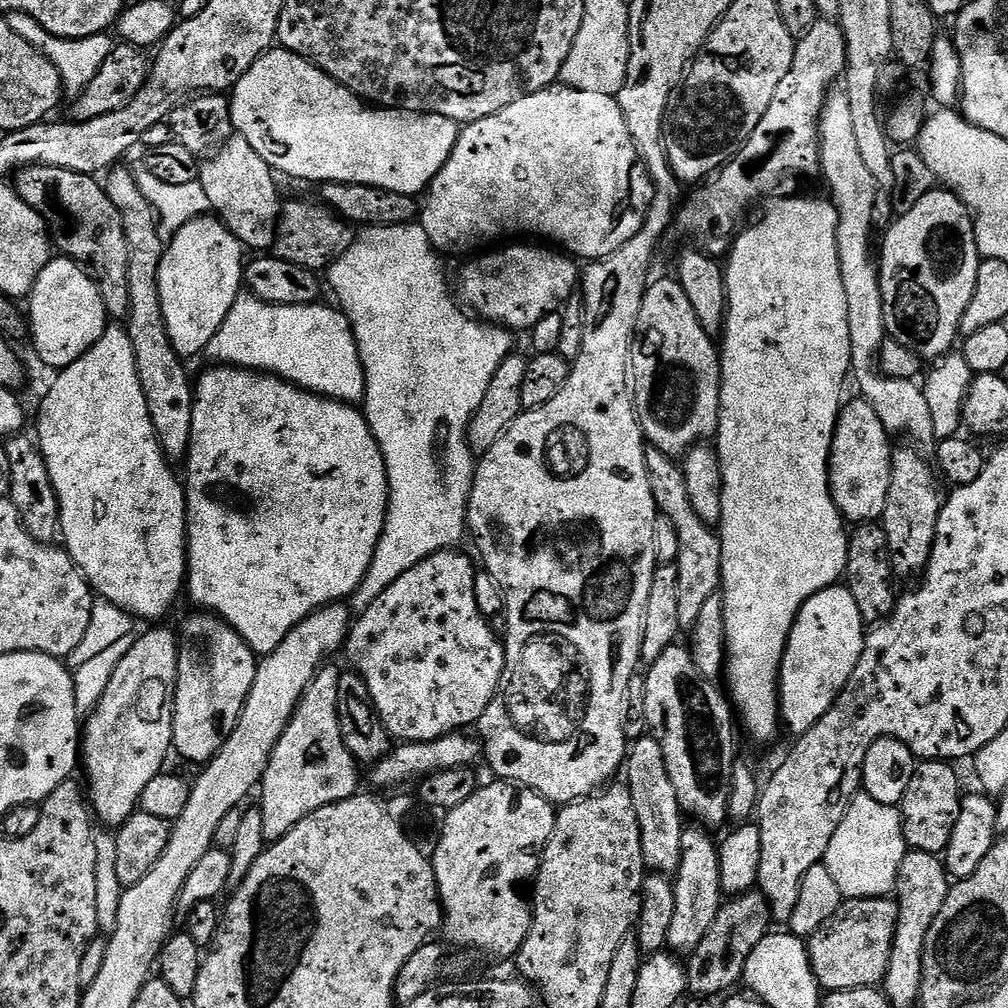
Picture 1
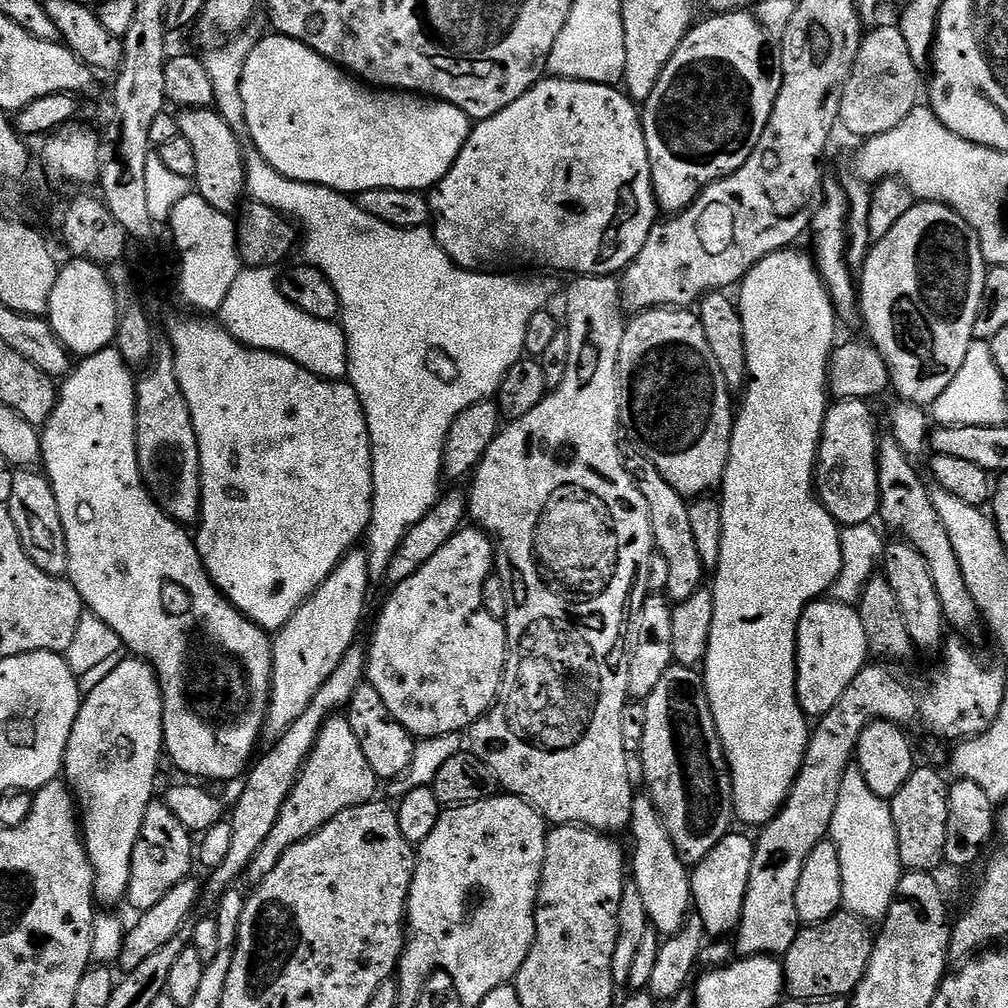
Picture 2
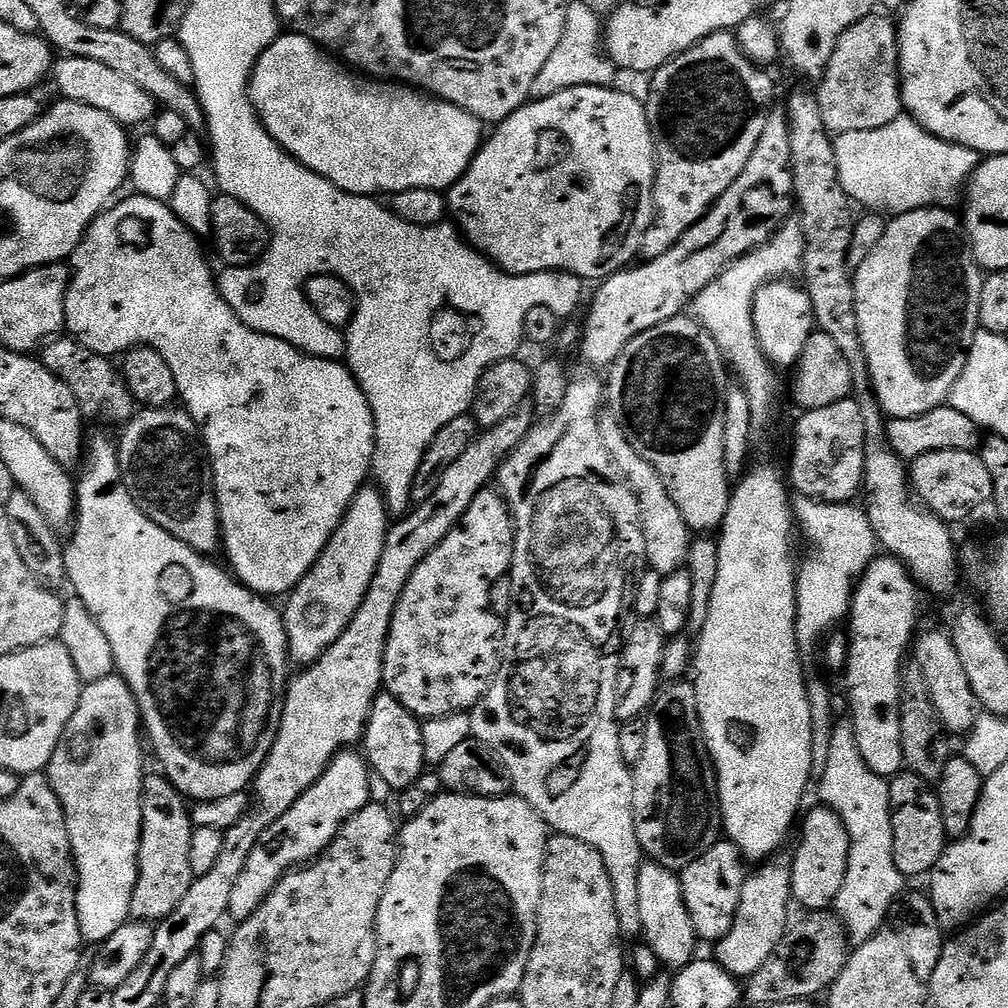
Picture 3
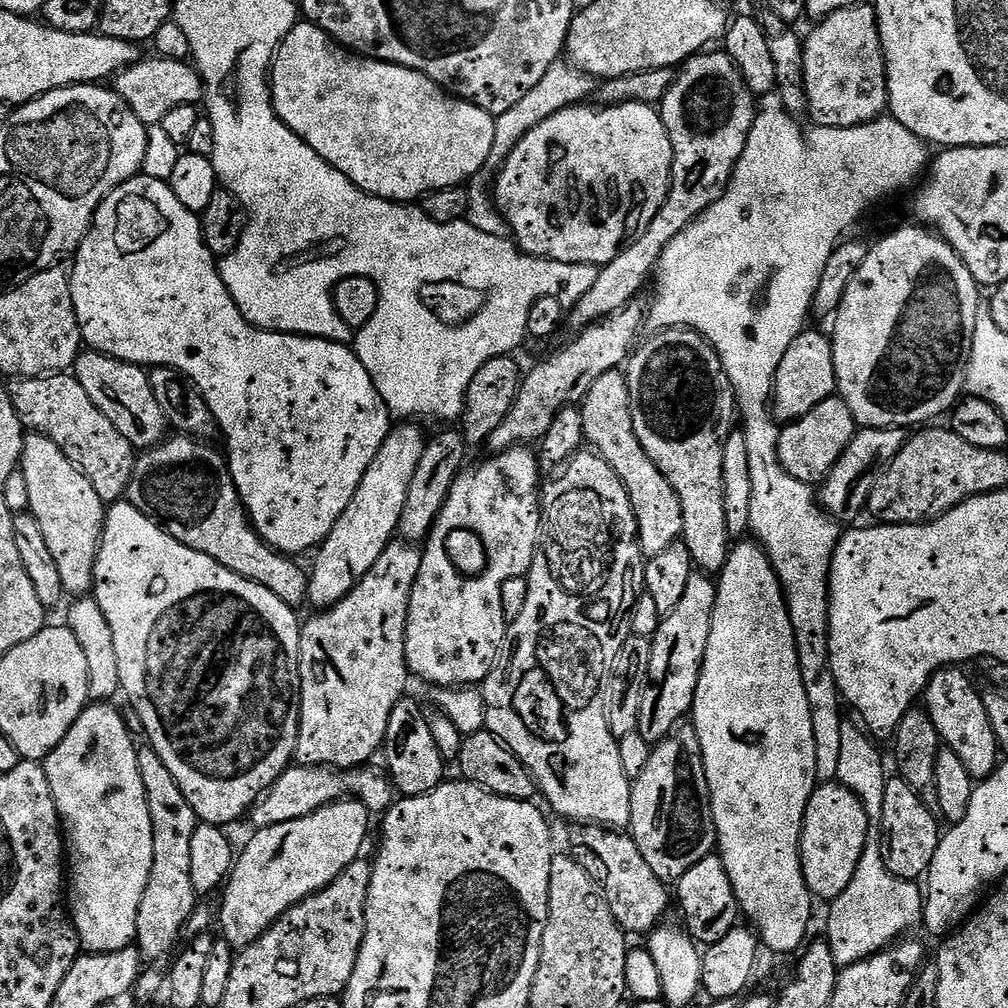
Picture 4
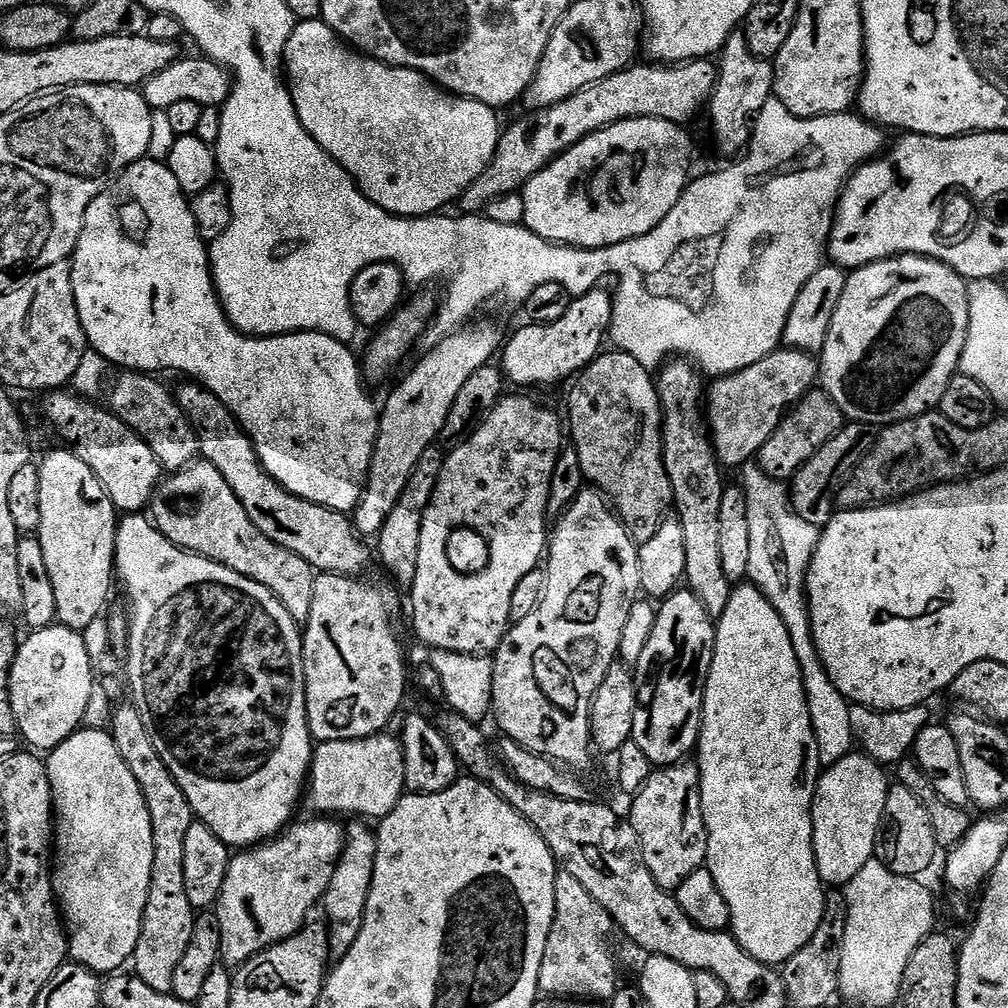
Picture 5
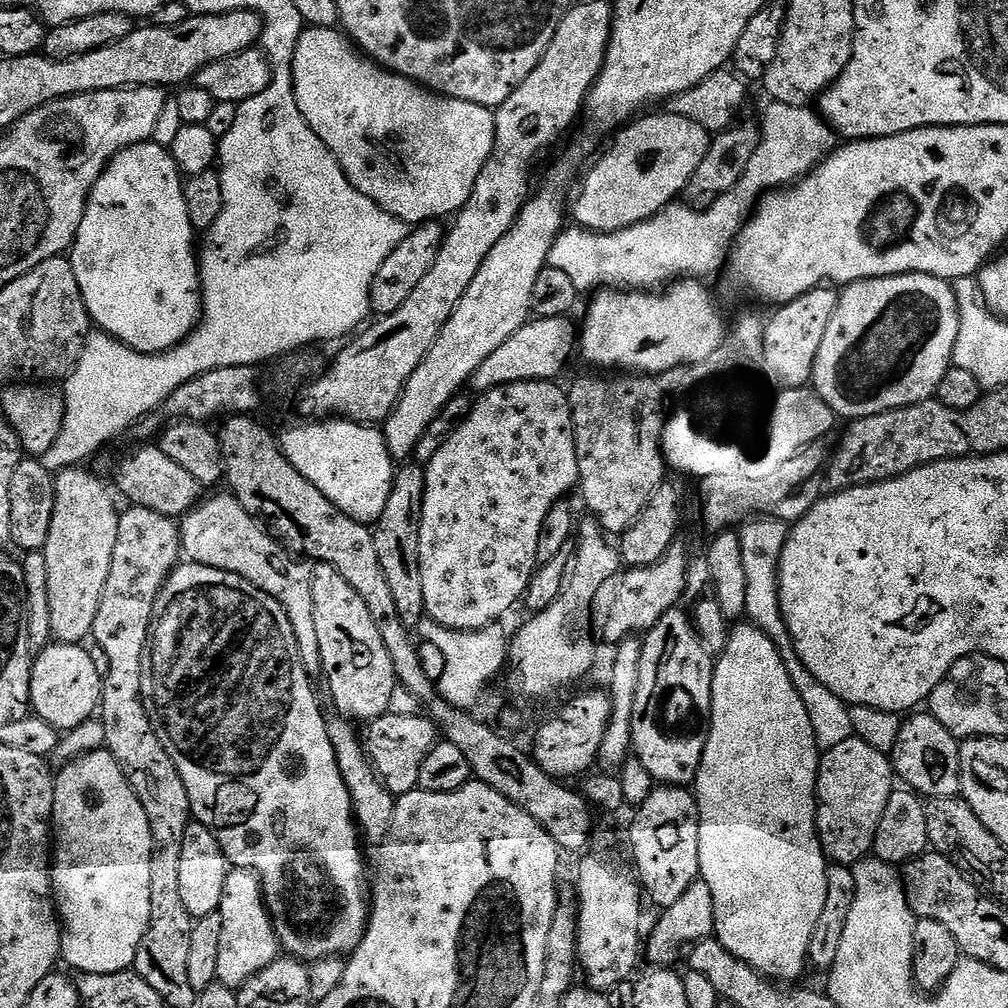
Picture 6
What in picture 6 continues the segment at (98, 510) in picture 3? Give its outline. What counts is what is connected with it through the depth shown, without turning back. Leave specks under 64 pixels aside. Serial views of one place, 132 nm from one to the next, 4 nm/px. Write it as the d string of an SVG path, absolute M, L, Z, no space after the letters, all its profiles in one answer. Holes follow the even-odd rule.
M191 562L181 563L172 571L154 606L150 633L150 691L146 696L148 716L162 746L166 746L166 754L170 754L174 766L178 766L182 782L186 782L195 823L205 824L214 838L218 838L232 868L245 868L260 880L264 905L268 907L280 951L285 957L301 962L347 957L362 942L370 915L370 888L366 880L364 884L364 856L360 853L362 833L352 815L352 799L338 770L328 720L320 713L312 684L313 677L300 661L294 626L290 626L290 618L286 618L286 610L282 610L278 601L233 572Z

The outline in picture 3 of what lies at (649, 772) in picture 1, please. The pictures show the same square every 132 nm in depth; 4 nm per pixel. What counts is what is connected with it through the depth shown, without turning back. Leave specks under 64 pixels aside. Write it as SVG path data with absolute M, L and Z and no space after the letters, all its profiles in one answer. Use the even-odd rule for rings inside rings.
M644 862L640 865L640 877L636 887L635 897L640 900L638 903L638 915L642 929L642 940L648 943L648 948L664 964L669 964L672 970L679 970L697 959L696 944L698 937L694 930L694 922L690 918L690 910L684 901L684 887L680 884L679 875L671 868L664 868L663 865L655 862Z

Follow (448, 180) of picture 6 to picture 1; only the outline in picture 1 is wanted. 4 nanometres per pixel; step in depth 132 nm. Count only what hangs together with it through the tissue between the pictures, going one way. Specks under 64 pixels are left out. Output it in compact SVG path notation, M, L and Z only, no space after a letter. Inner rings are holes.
M283 46L273 47L271 50L259 56L242 74L242 78L231 89L230 103L232 105L232 126L237 133L243 134L246 142L266 158L266 162L272 167L273 172L281 177L293 176L296 180L316 180L320 184L330 182L346 182L347 184L365 184L366 186L378 186L382 190L390 190L398 194L406 194L415 197L416 192L423 193L431 184L432 179L442 170L442 166L450 158L450 154L456 145L458 125L456 121L439 116L433 112L412 112L409 108L393 108L391 106L373 106L365 102L359 96L353 94L345 84L340 84L332 76L326 75L317 64L312 63L307 56L299 56L296 52L290 52Z

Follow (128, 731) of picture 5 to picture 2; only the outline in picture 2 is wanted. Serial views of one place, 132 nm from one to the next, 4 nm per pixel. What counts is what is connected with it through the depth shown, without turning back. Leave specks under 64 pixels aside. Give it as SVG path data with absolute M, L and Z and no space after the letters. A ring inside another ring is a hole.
M153 802L148 805L142 818L142 828L133 848L130 862L130 876L126 904L136 908L137 913L150 910L178 886L178 882L189 879L194 864L194 836L163 802Z

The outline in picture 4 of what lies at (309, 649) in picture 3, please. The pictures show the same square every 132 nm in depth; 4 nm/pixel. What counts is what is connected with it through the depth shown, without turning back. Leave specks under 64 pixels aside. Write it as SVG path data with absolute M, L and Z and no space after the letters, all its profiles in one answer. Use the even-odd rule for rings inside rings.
M400 422L389 431L382 442L374 462L370 462L350 506L342 510L342 518L334 522L330 534L315 553L316 561L308 572L308 599L313 609L323 610L338 603L357 582L382 558L382 550L392 543L397 535L402 509L406 506L406 493L410 491L410 481L418 471L418 462L426 443L426 435L416 422Z

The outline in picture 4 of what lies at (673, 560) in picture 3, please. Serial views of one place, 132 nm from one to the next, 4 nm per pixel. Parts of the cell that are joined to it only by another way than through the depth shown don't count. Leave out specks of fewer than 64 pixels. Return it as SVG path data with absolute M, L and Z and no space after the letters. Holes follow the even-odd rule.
M617 370L602 374L602 378L598 378L594 386L590 386L578 407L582 414L585 441L591 445L596 455L608 463L610 470L618 474L622 486L626 486L626 494L630 498L638 526L641 554L646 558L660 554L662 550L666 550L666 546L684 535L682 502L678 502L674 486L670 486L658 466L650 462L650 454L642 450L642 442L638 442L638 434L634 434L634 418L630 418L630 390L624 372Z

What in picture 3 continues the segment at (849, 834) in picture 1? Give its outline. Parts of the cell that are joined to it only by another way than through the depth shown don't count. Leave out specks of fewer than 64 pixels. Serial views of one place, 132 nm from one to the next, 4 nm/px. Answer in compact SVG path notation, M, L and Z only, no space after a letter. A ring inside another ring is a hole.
M809 679L807 686L812 715L812 770L819 776L820 772L824 772L820 776L819 803L834 809L841 816L852 843L846 870L846 882L836 896L834 911L844 924L849 941L859 946L865 944L885 924L894 905L901 899L900 891L906 884L906 877L902 875L894 862L894 826L890 806L890 783L885 777L870 770L870 766L866 766L866 758L862 758L862 750L858 748L858 734L854 730L854 722L851 718L838 721L832 728L832 692L828 689L827 682Z

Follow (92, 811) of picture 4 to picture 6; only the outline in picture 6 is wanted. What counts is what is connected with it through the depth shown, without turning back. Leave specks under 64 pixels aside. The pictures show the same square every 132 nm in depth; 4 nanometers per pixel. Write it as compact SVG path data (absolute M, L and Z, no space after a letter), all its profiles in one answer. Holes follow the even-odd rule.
M106 750L91 752L85 756L79 756L77 760L67 761L64 768L55 777L54 806L52 807L52 823L54 829L54 855L50 860L52 874L52 895L60 927L60 954L63 963L76 968L77 973L89 972L90 974L114 974L115 972L127 972L136 963L136 951L142 942L142 938L148 929L150 922L150 858L152 857L152 831L150 822L146 818L146 810L142 802L134 794L134 790L128 784L127 778L122 774L118 762Z

